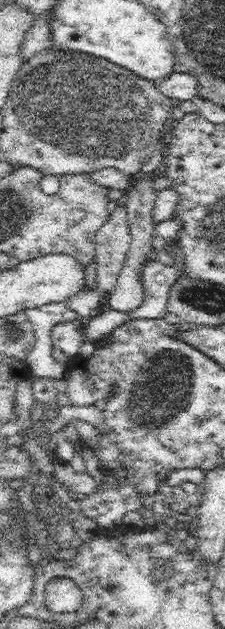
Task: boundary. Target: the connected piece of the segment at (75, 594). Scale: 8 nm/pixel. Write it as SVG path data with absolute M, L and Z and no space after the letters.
M54 579L45 588L46 604L52 613L74 612L82 600L81 590L70 579Z

